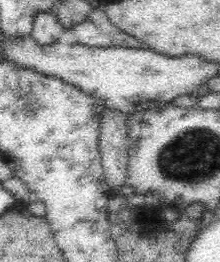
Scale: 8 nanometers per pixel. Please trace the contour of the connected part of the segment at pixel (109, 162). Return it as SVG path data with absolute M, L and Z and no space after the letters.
M113 109L101 112L99 143L105 179L111 195L127 185L128 115Z

